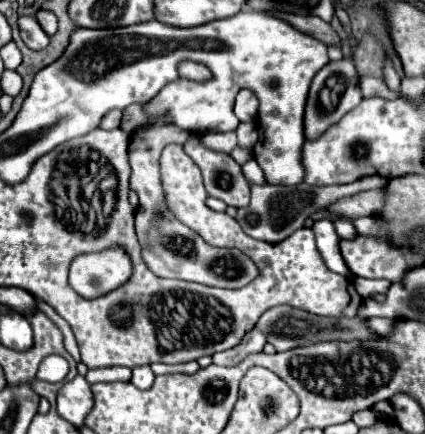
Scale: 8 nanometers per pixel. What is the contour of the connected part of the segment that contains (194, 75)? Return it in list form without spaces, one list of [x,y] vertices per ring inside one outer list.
[[[182,62],[180,64],[180,76],[194,82],[206,82],[212,78],[212,72],[198,62]]]

